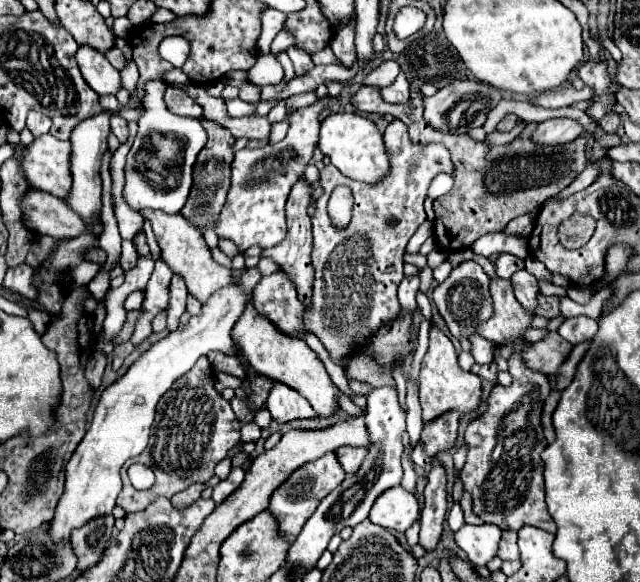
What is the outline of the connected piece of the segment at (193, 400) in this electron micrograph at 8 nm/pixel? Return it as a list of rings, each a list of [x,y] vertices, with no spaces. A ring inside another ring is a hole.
[[[201,356],[197,364],[185,376],[175,380],[173,388],[169,388],[169,392],[159,400],[147,450],[133,460],[149,466],[155,472],[155,486],[149,490],[131,490],[127,476],[127,466],[131,464],[129,460],[121,470],[123,490],[117,498],[117,506],[121,506],[125,512],[139,512],[145,510],[153,498],[171,498],[195,482],[207,484],[215,474],[215,466],[227,458],[229,448],[239,442],[239,428],[241,422],[233,414],[231,404],[223,400],[215,390],[215,372],[207,356]]]

